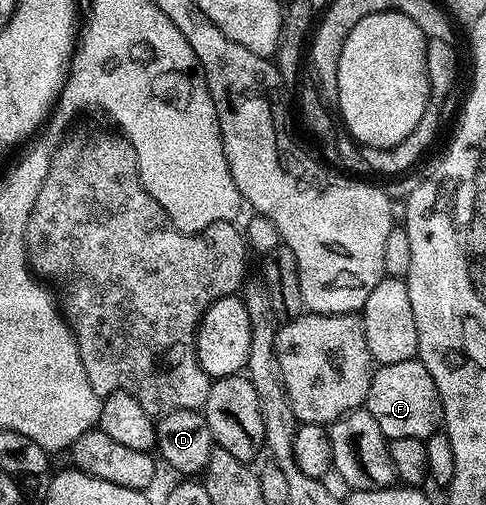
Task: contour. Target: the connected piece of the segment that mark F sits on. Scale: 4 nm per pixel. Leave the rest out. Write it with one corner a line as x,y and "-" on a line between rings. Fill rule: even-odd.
418,358
378,365
372,371
365,410
377,418
381,434
388,441
397,438
426,438
440,431
443,423
443,399
437,386

